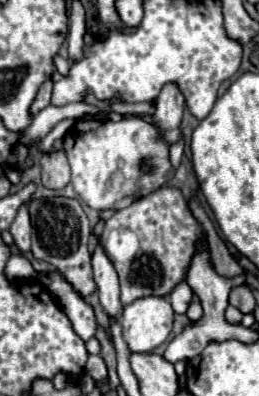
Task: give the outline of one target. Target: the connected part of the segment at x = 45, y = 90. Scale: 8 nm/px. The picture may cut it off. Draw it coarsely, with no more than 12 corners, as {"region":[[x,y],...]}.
{"region":[[51,80],[43,82],[31,112],[43,110],[51,102]]}

